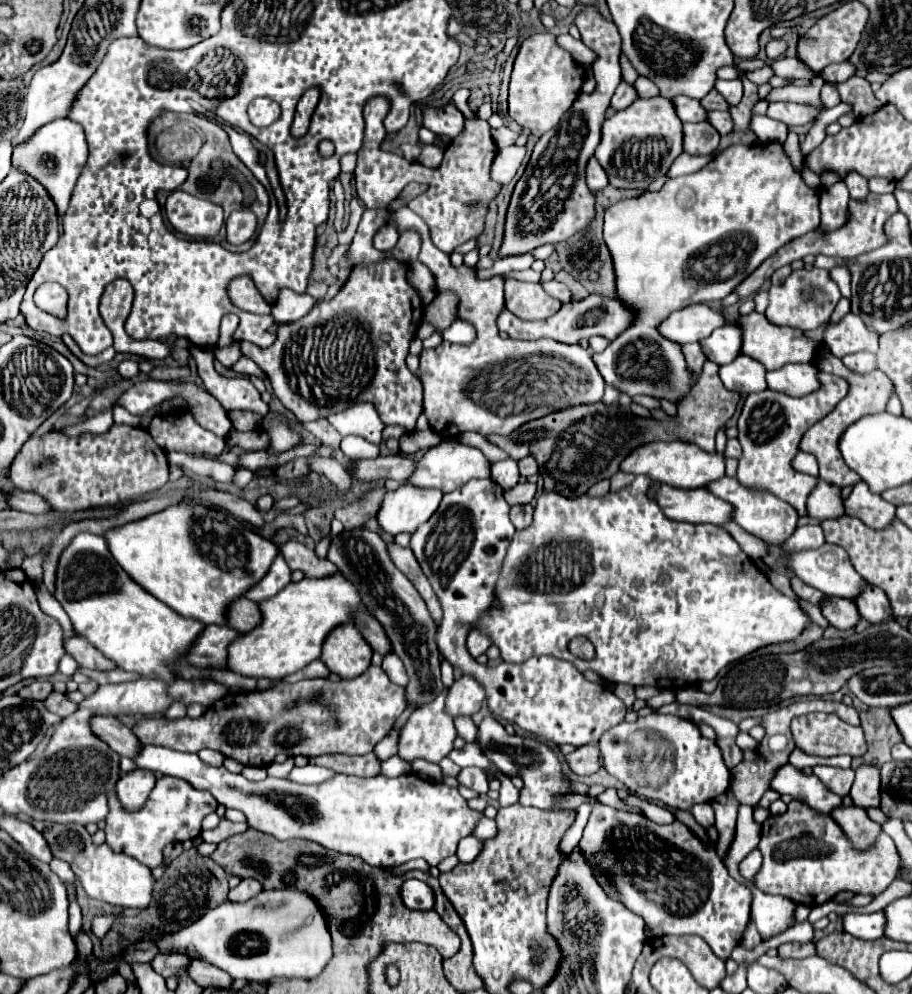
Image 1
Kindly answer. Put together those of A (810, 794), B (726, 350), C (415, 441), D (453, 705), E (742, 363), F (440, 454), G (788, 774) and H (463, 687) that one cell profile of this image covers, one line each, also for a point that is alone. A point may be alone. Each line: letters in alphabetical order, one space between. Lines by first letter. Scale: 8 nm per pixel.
A G
B
C
D H
E
F

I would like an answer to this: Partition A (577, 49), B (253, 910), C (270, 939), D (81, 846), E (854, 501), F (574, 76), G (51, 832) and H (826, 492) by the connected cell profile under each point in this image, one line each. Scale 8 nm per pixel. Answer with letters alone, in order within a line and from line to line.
A
B C
D G
E
F
H

